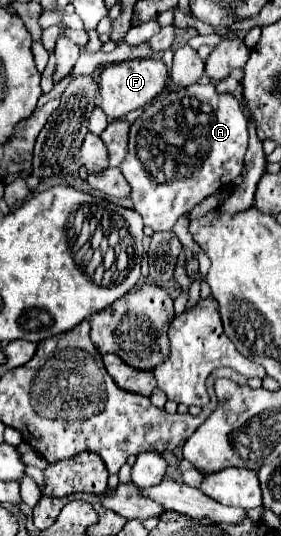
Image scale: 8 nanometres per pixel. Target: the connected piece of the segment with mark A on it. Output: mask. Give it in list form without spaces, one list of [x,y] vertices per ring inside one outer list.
[[[211,83],[169,91],[145,109],[131,125],[127,155],[119,165],[131,185],[133,209],[141,213],[143,223],[153,231],[171,231],[181,215],[221,189],[225,171],[233,171],[233,177],[241,175],[249,141],[247,123],[241,101],[217,93]]]

